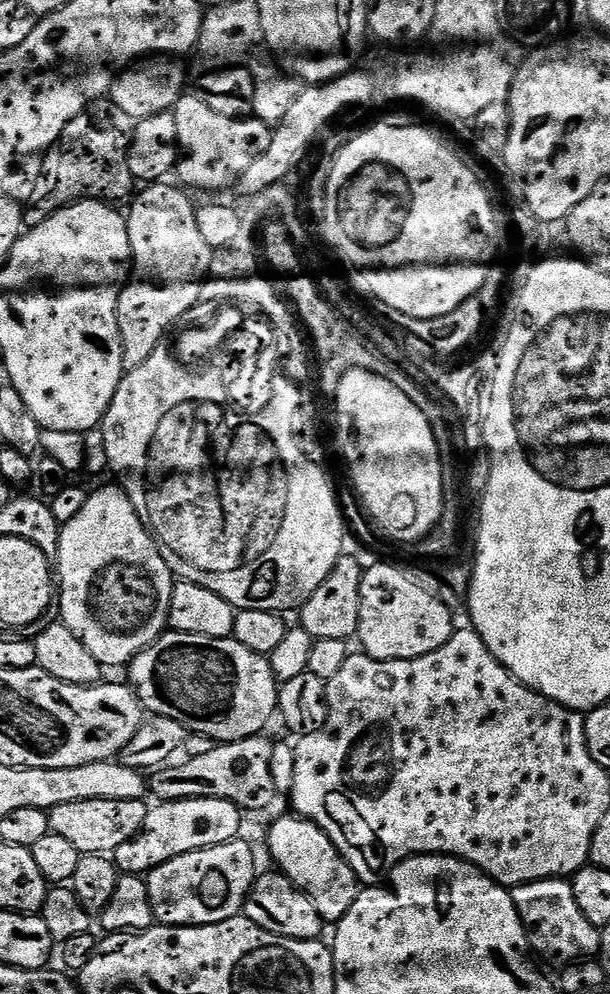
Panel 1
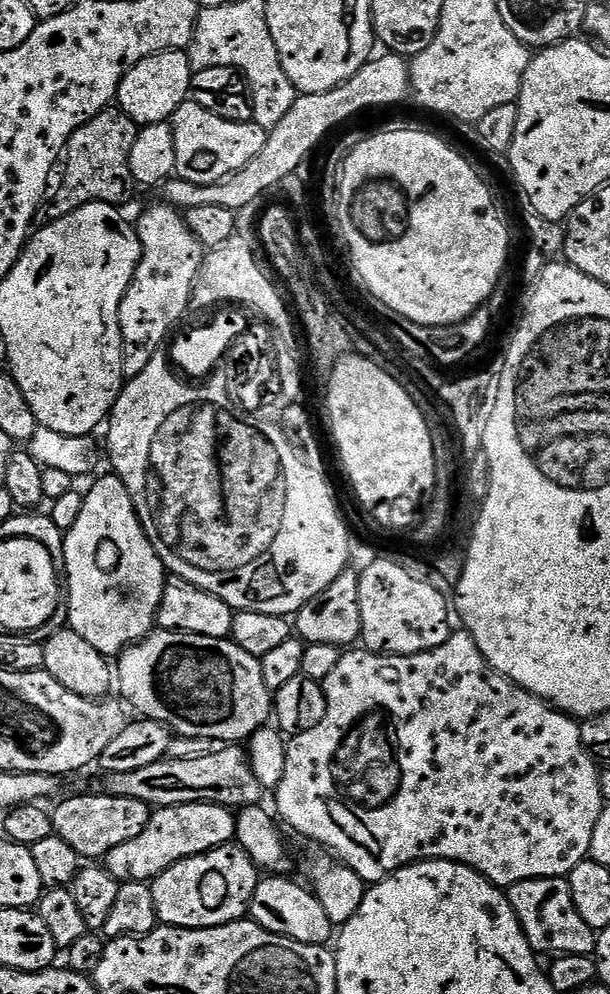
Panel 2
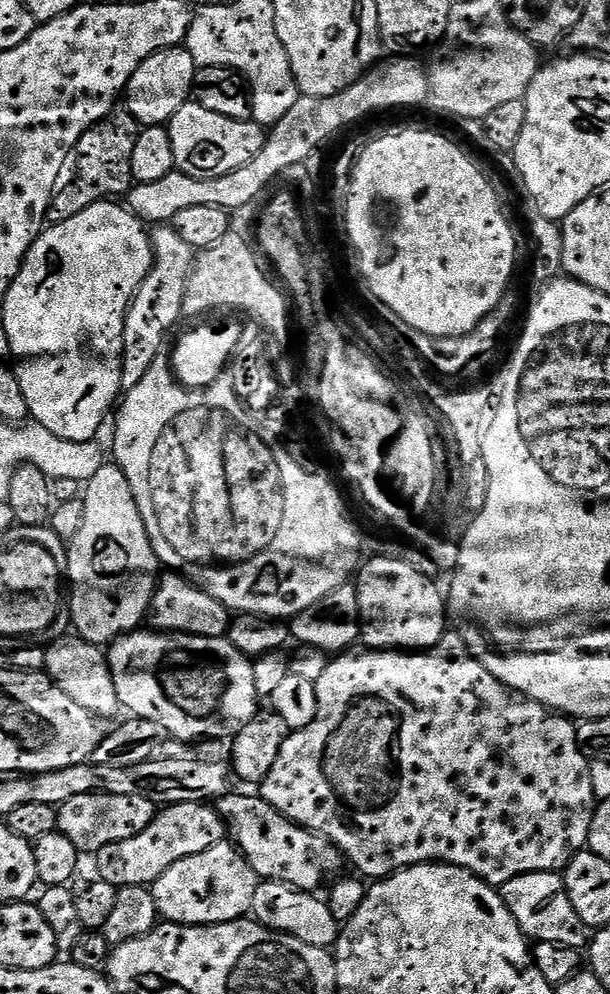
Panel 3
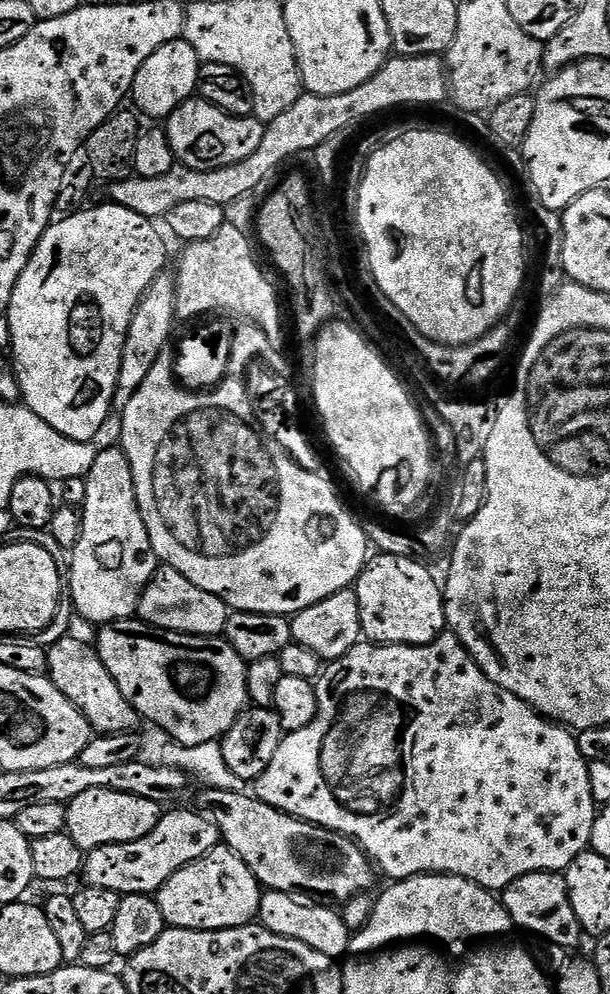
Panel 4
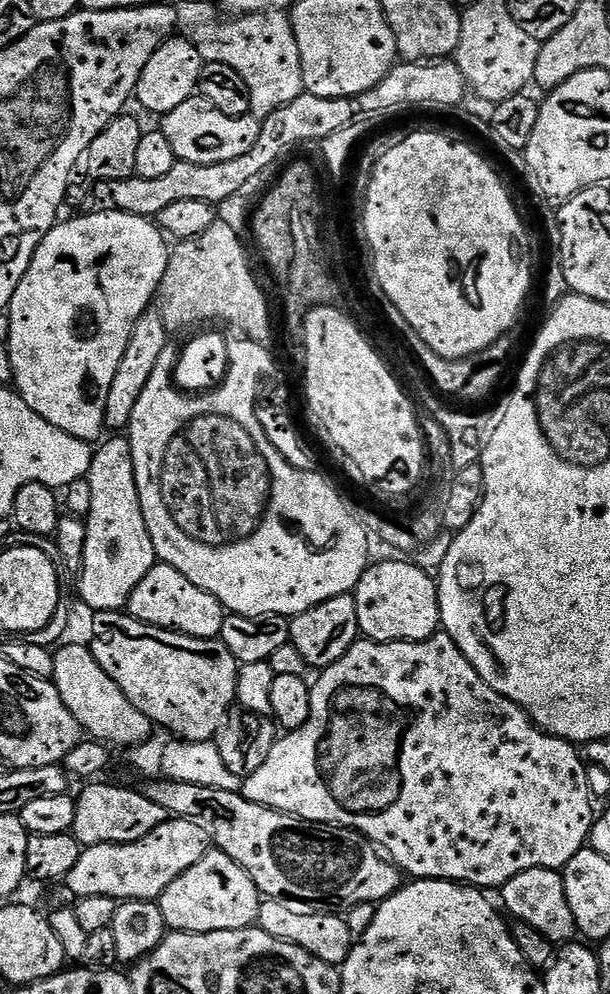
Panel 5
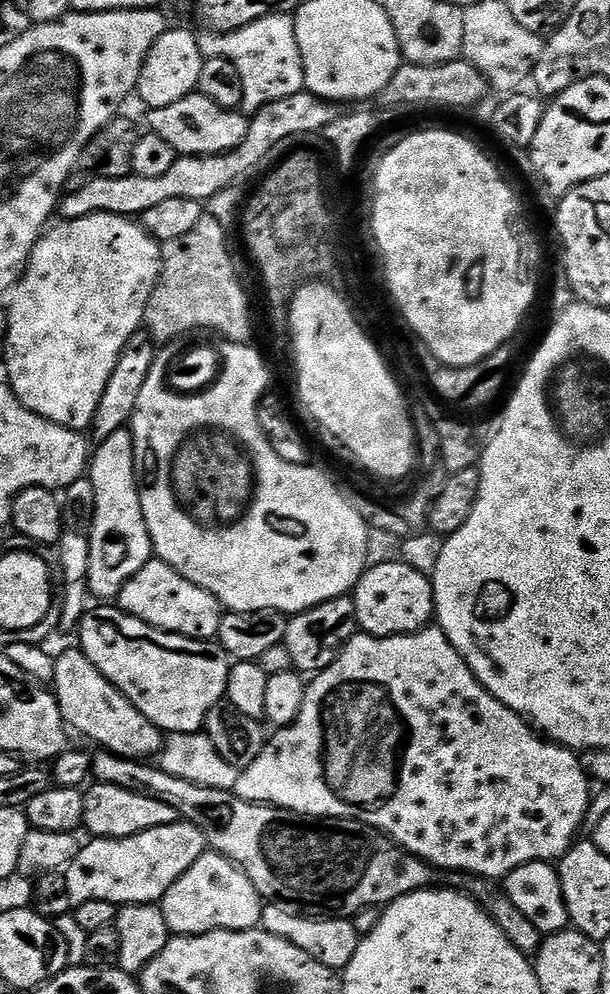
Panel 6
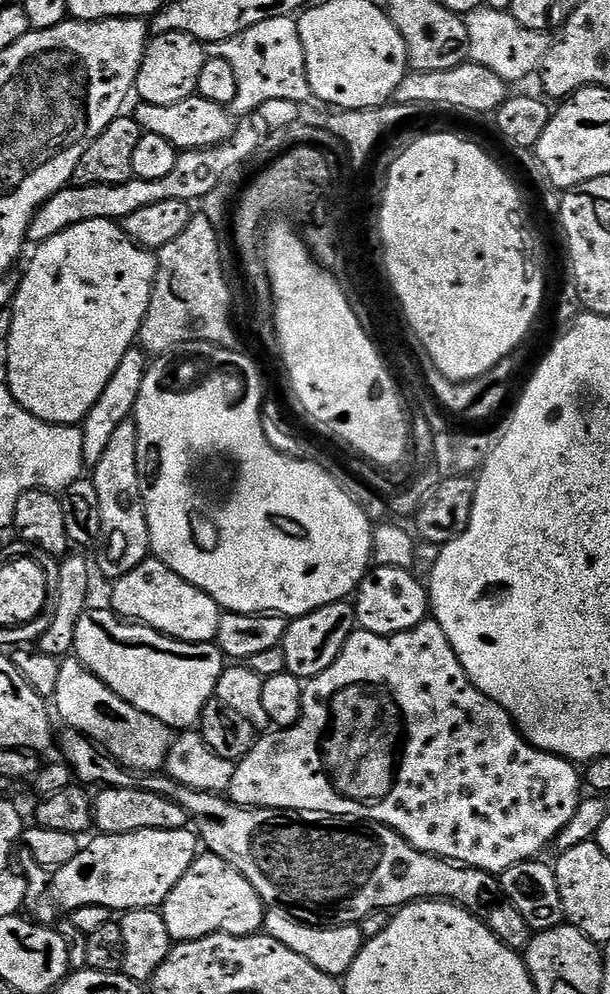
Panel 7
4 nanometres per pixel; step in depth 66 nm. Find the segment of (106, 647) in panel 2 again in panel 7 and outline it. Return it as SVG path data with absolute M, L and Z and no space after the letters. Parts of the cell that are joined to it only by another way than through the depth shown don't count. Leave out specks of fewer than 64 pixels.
M135 419L122 422L122 426L114 430L106 450L102 453L102 458L91 472L91 482L98 490L100 540L102 545L104 544L104 557L99 558L98 565L106 577L119 578L137 568L150 556L148 519L144 513L144 499L140 496L138 430Z

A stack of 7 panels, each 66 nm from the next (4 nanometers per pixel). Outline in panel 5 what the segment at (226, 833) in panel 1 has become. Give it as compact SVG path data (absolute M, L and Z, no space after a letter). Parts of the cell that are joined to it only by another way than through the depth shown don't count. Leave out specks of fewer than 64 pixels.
M169 818L162 826L150 830L144 840L130 842L129 844L95 844L93 848L84 848L80 853L74 870L66 877L66 885L73 892L73 897L93 896L102 894L106 898L114 898L117 902L122 900L150 900L155 901L190 866L194 866L210 851L210 841L206 830L189 820Z

